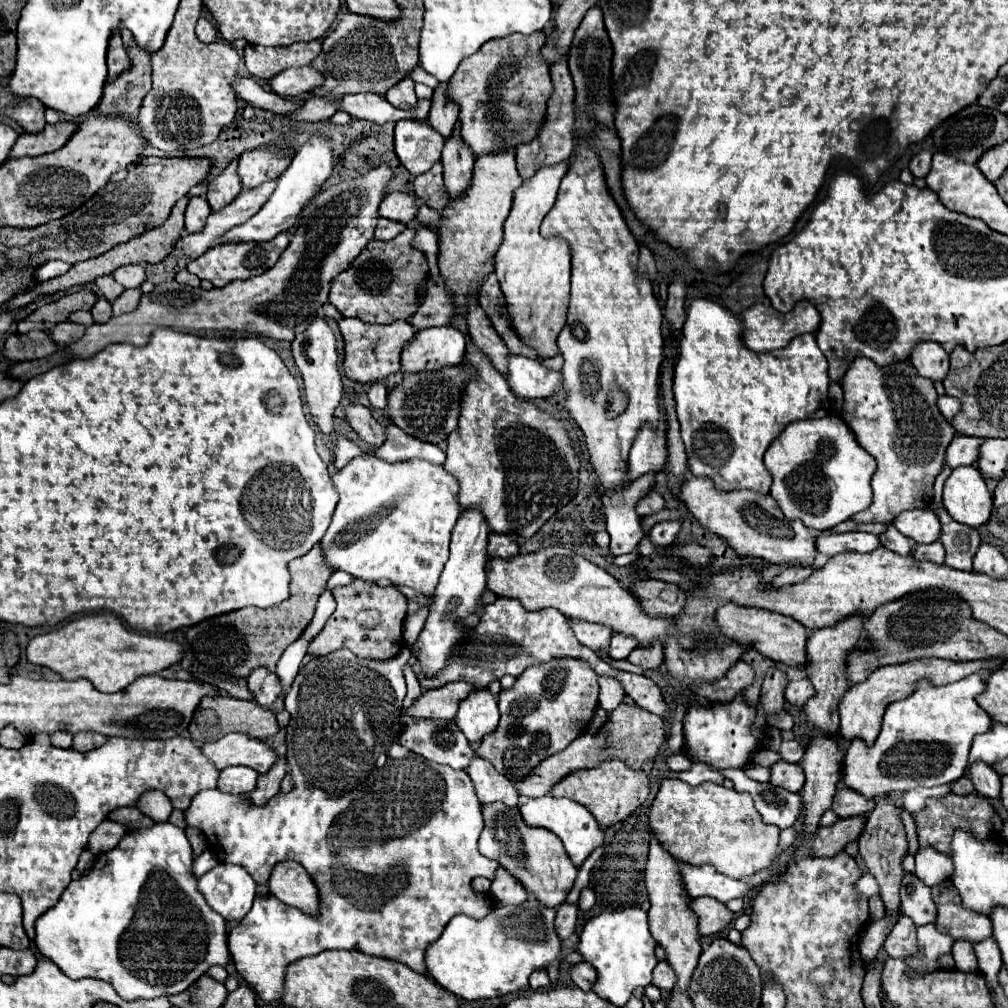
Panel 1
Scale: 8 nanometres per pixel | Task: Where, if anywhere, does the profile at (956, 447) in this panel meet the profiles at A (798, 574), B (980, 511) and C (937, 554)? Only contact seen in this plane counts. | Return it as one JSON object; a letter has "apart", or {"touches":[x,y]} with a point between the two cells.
{"A":"apart","B":{"touches":[963,465]},"C":"apart"}

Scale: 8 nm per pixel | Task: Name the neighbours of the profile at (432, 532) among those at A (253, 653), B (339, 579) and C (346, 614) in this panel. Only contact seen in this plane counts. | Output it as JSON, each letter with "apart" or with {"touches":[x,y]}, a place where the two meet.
{"A":{"touches":[323,558]},"B":{"touches":[347,572]},"C":{"touches":[366,580]}}

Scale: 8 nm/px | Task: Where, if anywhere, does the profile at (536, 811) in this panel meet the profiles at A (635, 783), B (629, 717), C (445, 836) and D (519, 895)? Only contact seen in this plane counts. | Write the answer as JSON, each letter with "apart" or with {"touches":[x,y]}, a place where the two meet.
{"A":{"touches":[582,805]},"B":{"touches":[540,796]},"C":"apart","D":"apart"}

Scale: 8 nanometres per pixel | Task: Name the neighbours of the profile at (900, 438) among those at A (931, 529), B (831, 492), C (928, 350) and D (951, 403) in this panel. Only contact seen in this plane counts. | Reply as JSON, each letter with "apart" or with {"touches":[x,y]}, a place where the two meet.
{"A":{"touches":[910,509]},"B":{"touches":[869,454]},"C":{"touches":[918,371]},"D":{"touches":[941,411]}}

